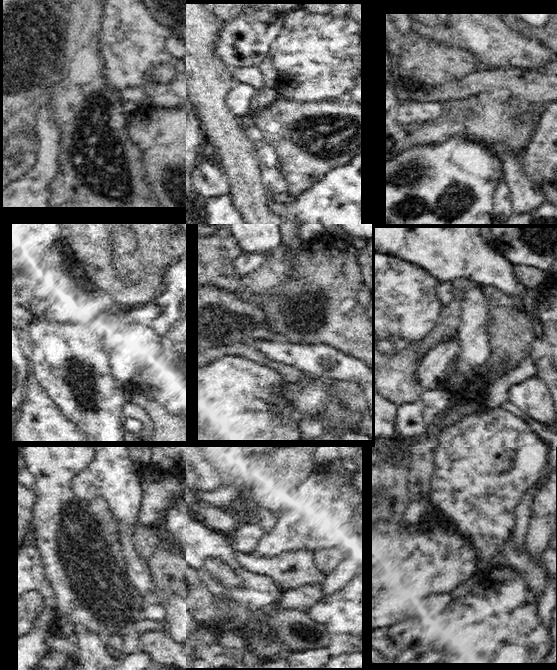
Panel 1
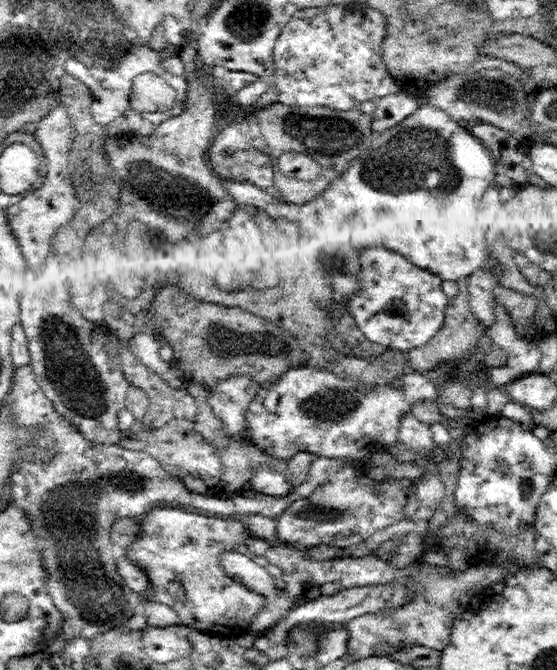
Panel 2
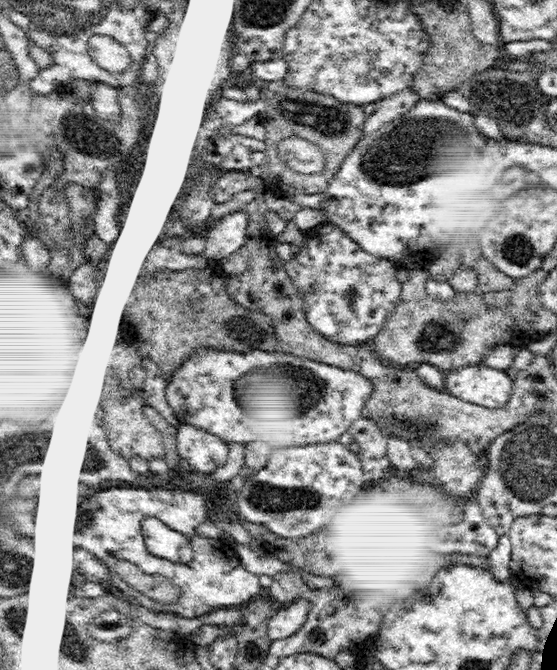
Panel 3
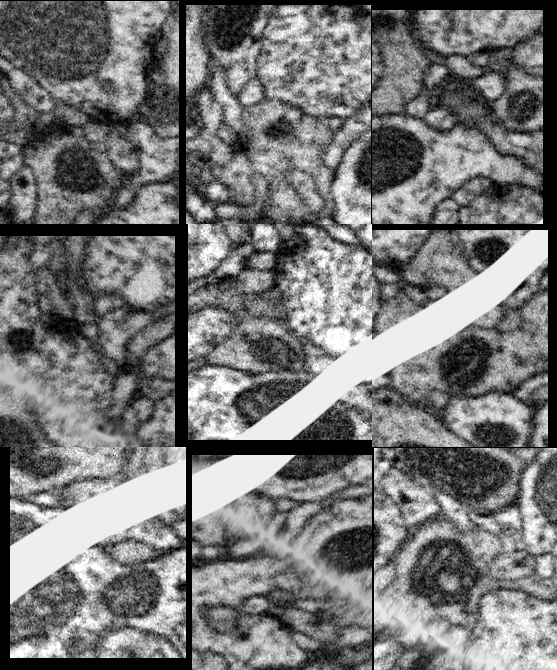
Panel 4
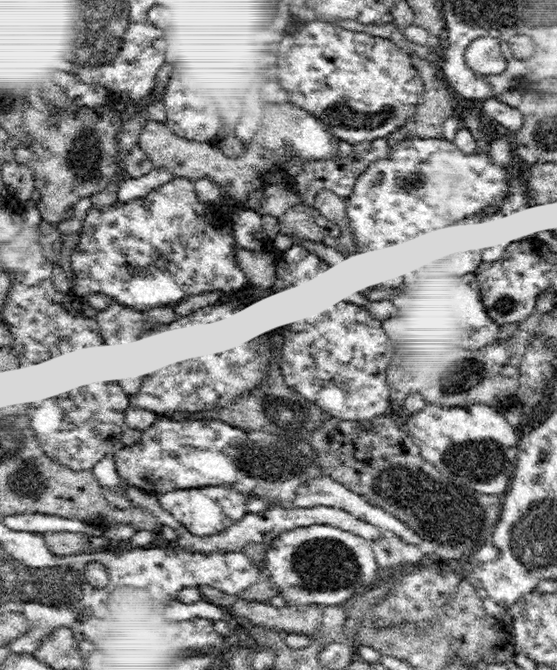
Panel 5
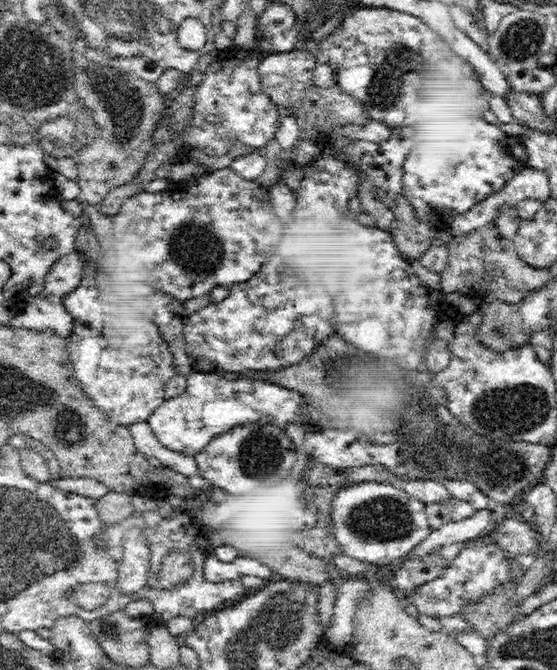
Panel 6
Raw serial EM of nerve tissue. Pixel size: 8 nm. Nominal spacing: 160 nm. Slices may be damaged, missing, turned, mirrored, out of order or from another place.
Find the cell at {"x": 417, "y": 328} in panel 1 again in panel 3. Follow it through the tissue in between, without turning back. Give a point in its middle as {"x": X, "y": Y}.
{"x": 346, "y": 295}

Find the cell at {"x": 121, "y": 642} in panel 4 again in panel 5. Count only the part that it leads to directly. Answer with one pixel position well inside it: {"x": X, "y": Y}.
{"x": 59, "y": 649}

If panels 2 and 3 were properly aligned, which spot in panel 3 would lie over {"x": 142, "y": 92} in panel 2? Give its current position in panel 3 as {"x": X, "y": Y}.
{"x": 105, "y": 57}

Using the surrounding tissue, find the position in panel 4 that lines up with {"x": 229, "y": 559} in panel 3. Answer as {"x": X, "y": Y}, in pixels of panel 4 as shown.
{"x": 283, "y": 629}

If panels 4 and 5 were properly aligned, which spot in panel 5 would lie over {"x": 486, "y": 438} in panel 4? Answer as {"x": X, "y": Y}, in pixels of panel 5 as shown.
{"x": 469, "y": 465}

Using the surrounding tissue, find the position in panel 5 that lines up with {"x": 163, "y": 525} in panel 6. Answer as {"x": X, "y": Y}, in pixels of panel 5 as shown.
{"x": 116, "y": 561}

